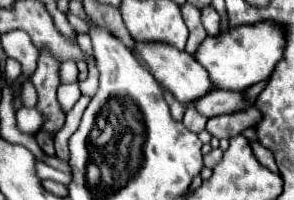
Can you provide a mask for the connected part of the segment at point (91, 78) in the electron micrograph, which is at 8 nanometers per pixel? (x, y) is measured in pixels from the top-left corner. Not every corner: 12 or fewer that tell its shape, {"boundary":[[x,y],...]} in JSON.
{"boundary":[[94,60],[88,62],[88,77],[79,82],[82,96],[94,96],[98,90],[98,70]]}

